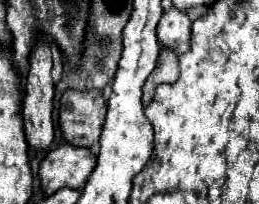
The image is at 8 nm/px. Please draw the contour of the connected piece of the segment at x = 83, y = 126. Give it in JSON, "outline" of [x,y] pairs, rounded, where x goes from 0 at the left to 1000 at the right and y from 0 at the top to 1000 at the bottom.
{"outline":[[[259,441],[228,529],[228,627],[243,686],[274,716],[344,725],[390,667],[405,549],[413,510],[382,441]]]}

